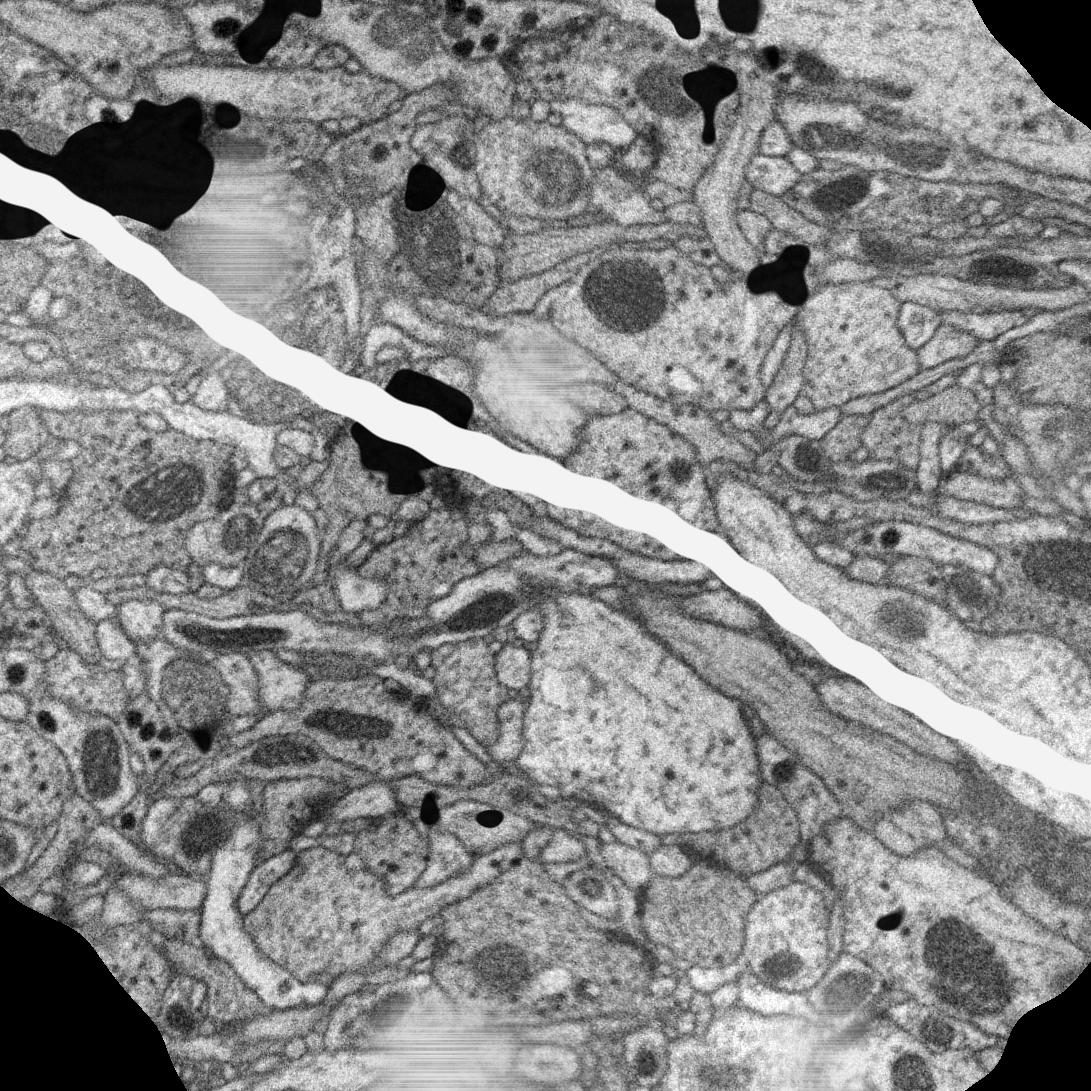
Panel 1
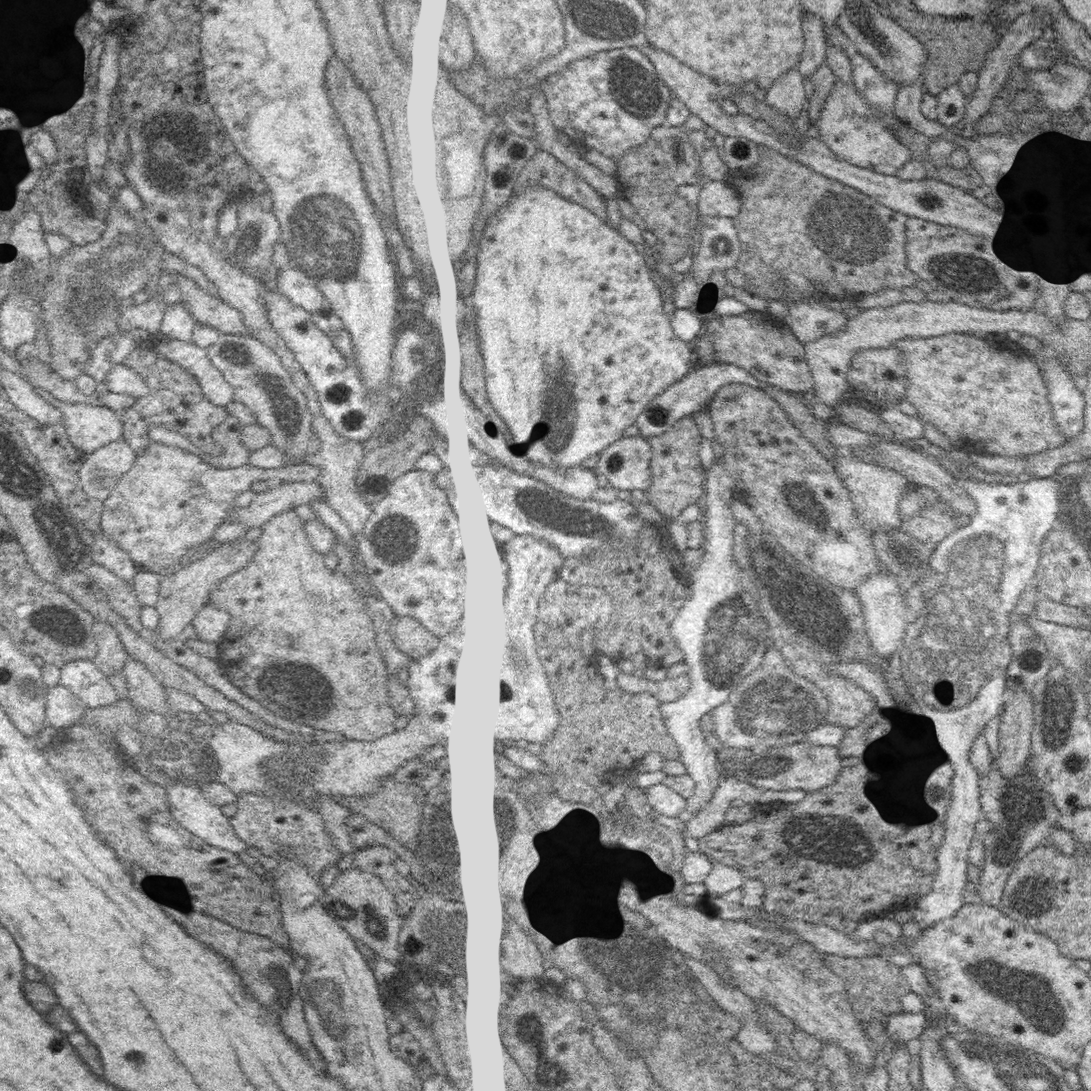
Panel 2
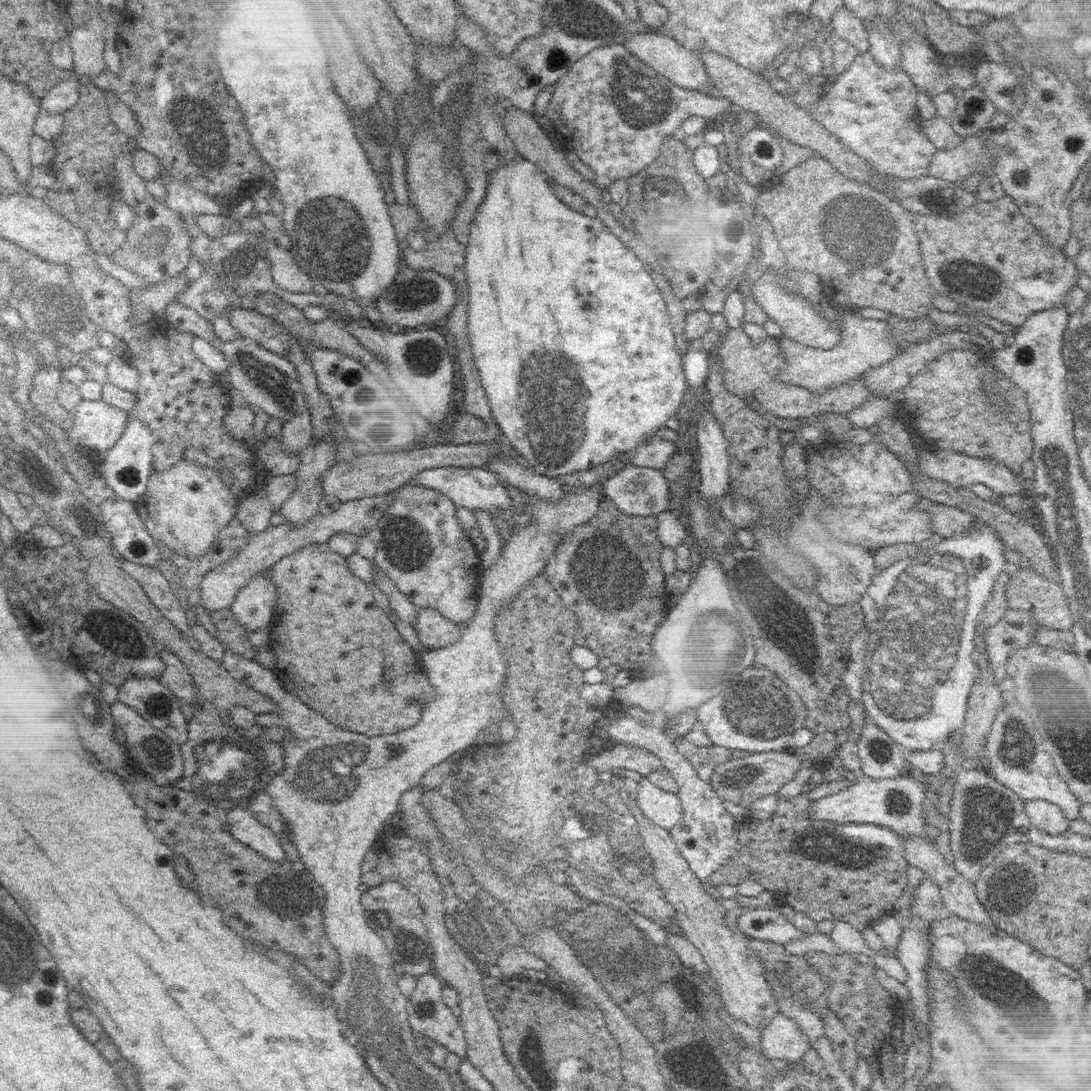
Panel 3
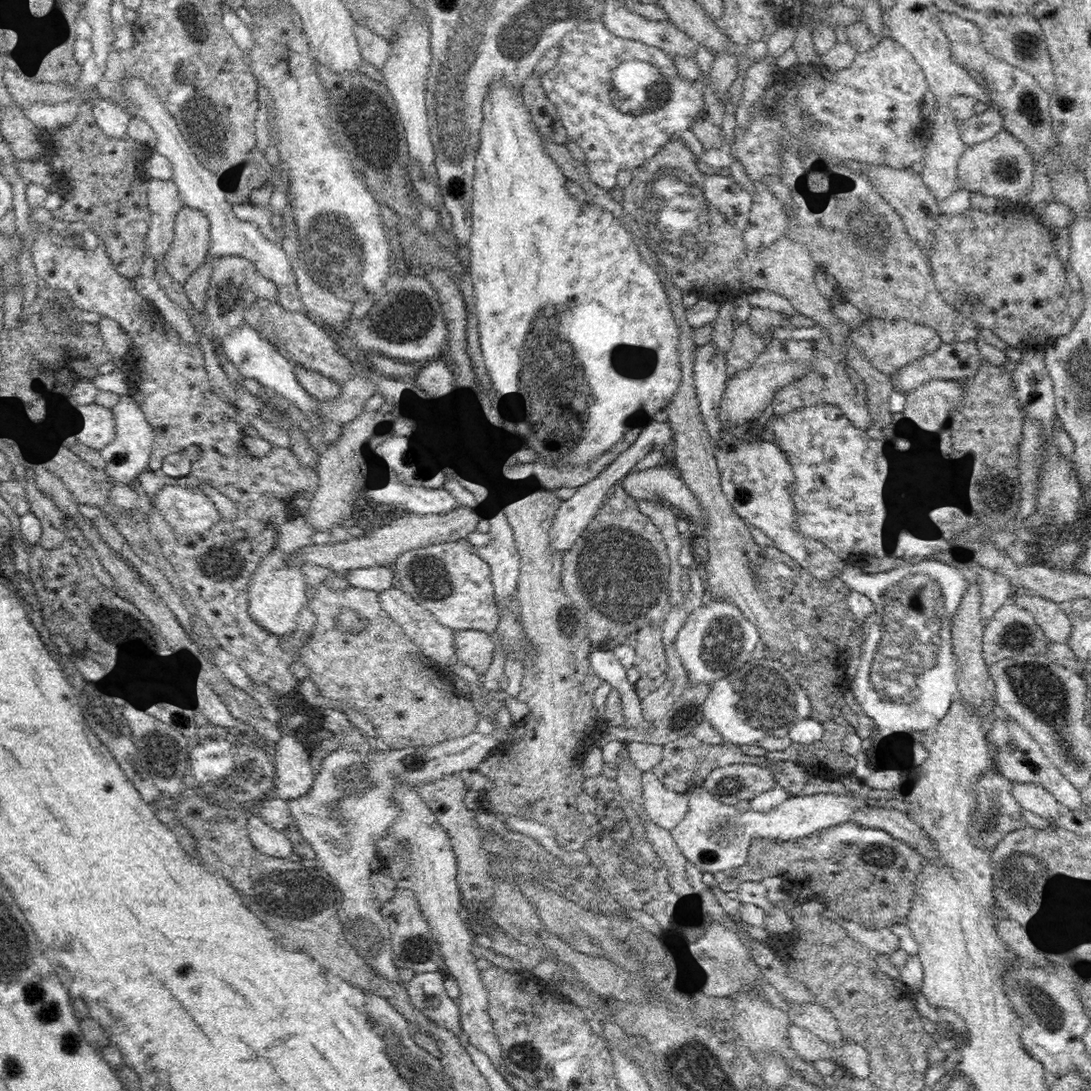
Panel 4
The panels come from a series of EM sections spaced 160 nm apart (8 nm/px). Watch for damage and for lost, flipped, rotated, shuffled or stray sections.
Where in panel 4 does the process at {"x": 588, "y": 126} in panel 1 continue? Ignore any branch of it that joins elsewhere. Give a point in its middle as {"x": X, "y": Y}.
{"x": 274, "y": 844}

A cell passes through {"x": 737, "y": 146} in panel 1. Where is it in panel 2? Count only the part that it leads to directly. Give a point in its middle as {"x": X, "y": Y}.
{"x": 186, "y": 592}

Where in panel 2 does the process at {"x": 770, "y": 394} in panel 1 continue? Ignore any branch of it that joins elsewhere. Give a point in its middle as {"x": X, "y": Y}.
{"x": 281, "y": 495}

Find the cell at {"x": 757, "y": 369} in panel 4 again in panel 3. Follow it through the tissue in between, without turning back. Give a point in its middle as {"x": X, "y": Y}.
{"x": 865, "y": 344}

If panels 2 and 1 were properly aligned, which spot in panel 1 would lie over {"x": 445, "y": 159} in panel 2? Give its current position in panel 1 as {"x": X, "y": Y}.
{"x": 856, "y": 770}

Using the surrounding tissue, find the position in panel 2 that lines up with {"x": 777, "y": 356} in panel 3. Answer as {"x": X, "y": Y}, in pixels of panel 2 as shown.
{"x": 776, "y": 334}

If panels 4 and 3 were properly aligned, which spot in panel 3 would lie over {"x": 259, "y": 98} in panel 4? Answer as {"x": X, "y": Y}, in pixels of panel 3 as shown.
{"x": 258, "y": 99}

